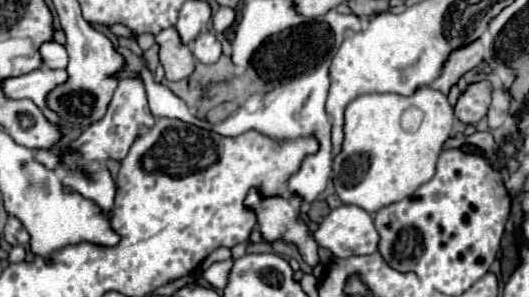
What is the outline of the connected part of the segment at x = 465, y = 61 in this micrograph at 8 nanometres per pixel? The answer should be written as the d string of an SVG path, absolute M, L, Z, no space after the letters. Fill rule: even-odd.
M475 41L475 45L469 45L467 49L459 49L459 53L451 53L451 61L443 67L443 73L439 79L431 83L431 89L437 89L445 95L449 95L449 89L459 83L459 79L477 67L483 61L483 47L481 41Z

